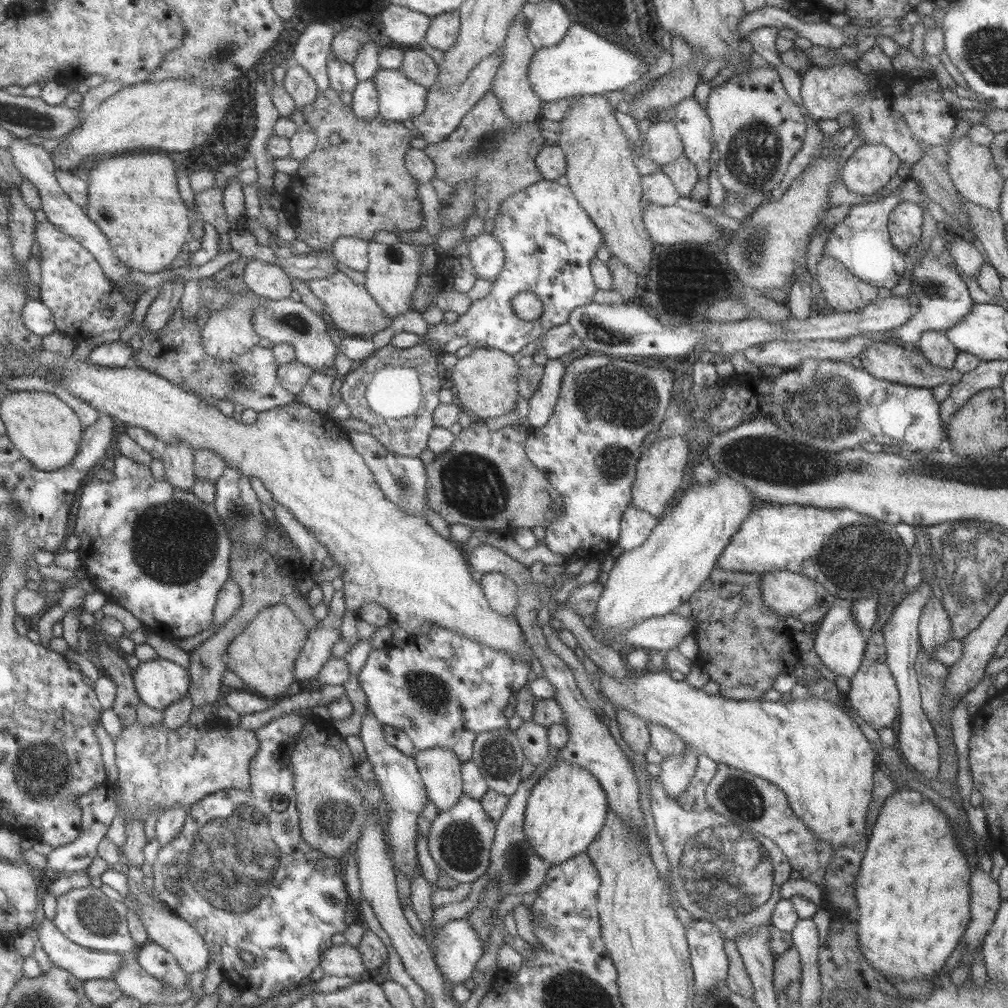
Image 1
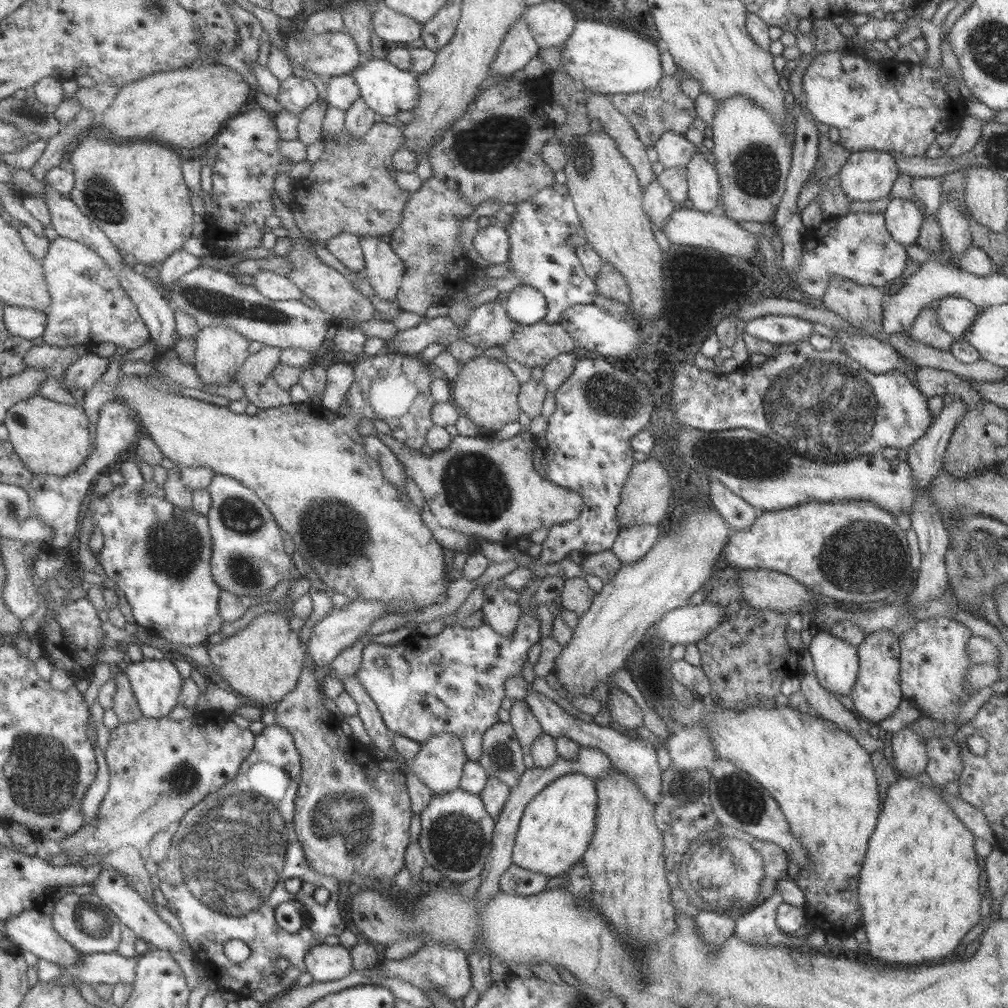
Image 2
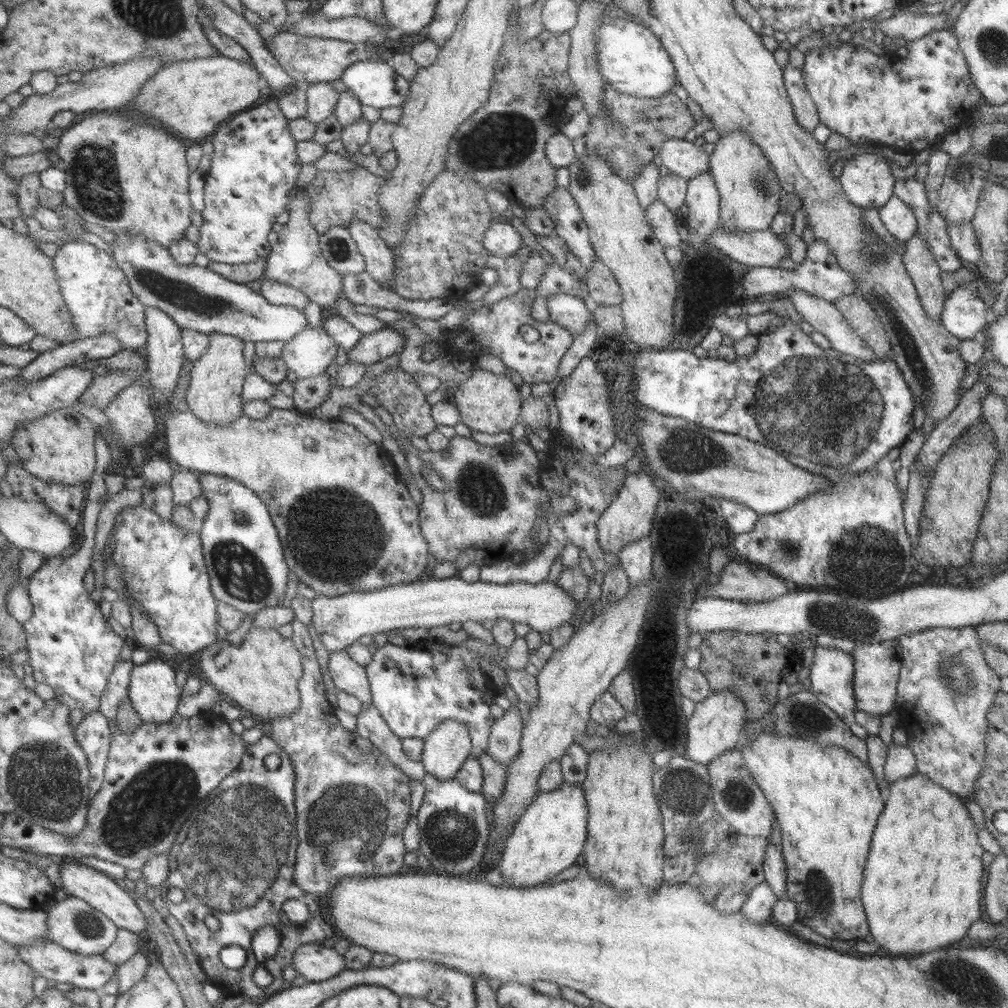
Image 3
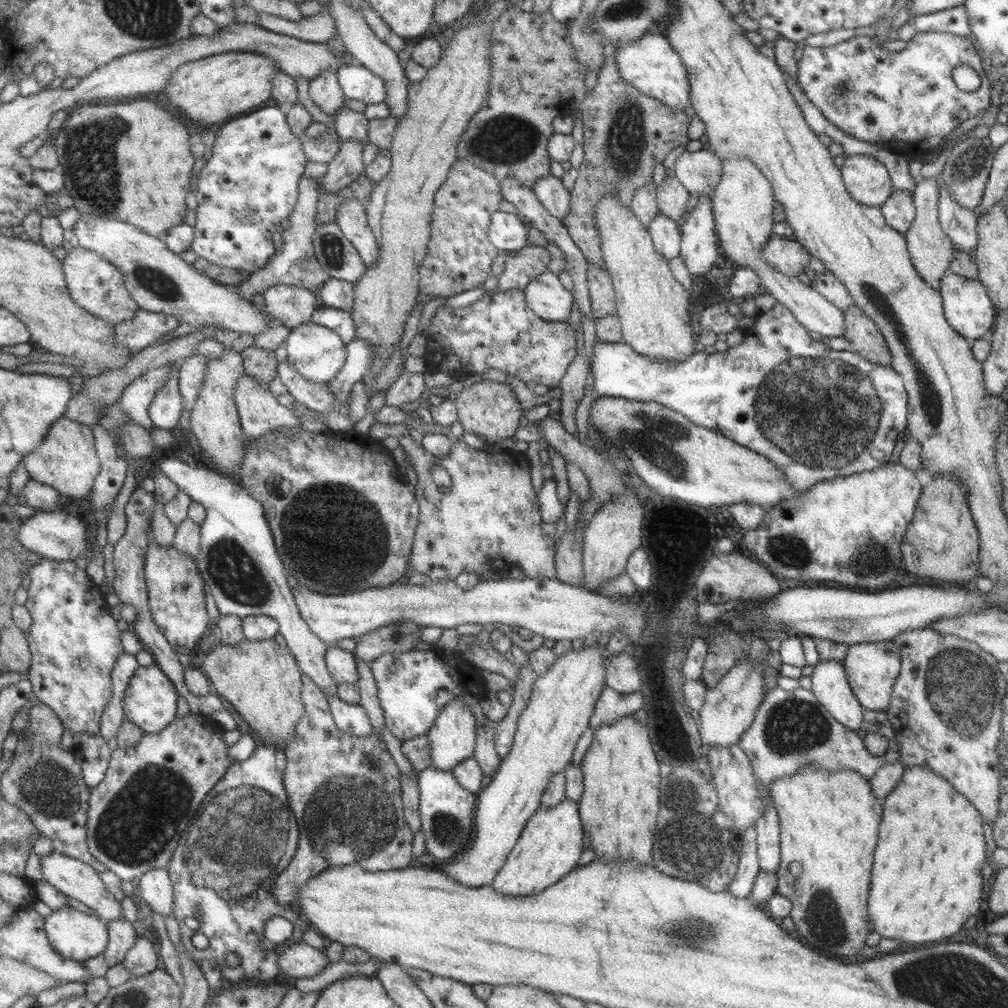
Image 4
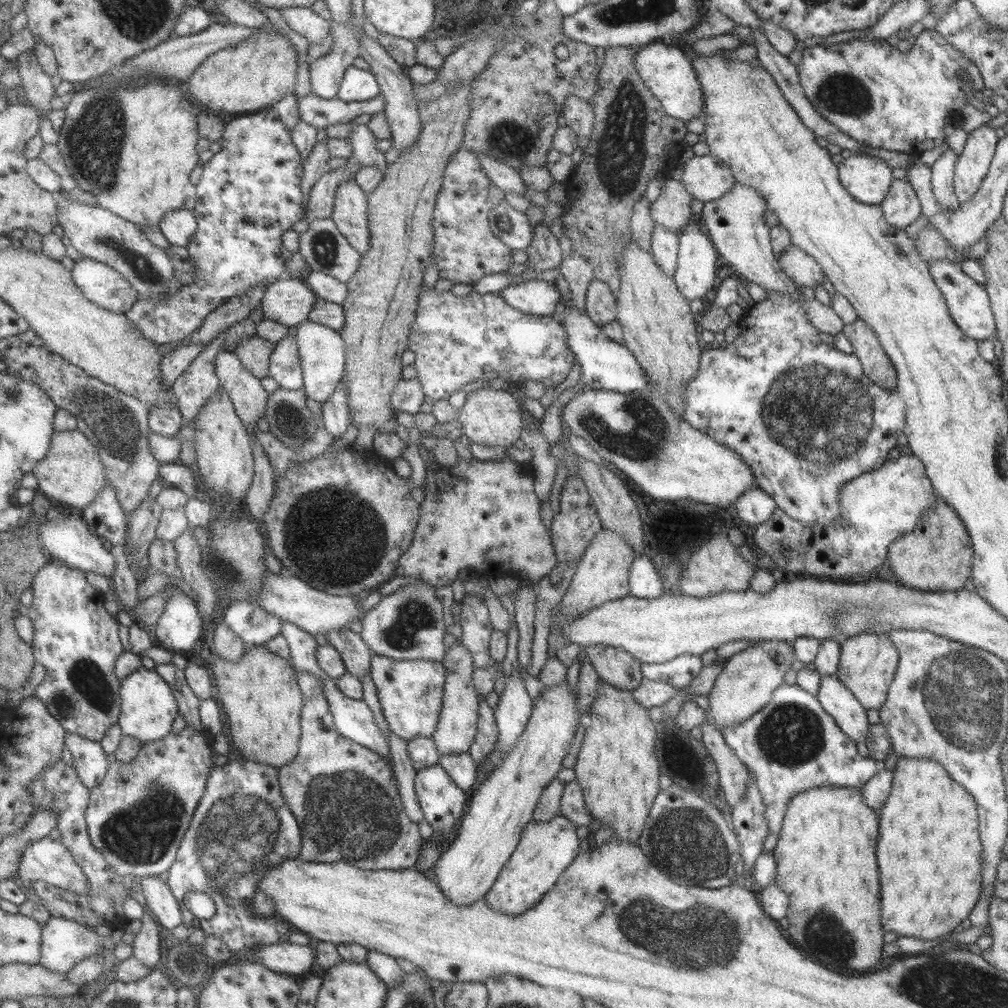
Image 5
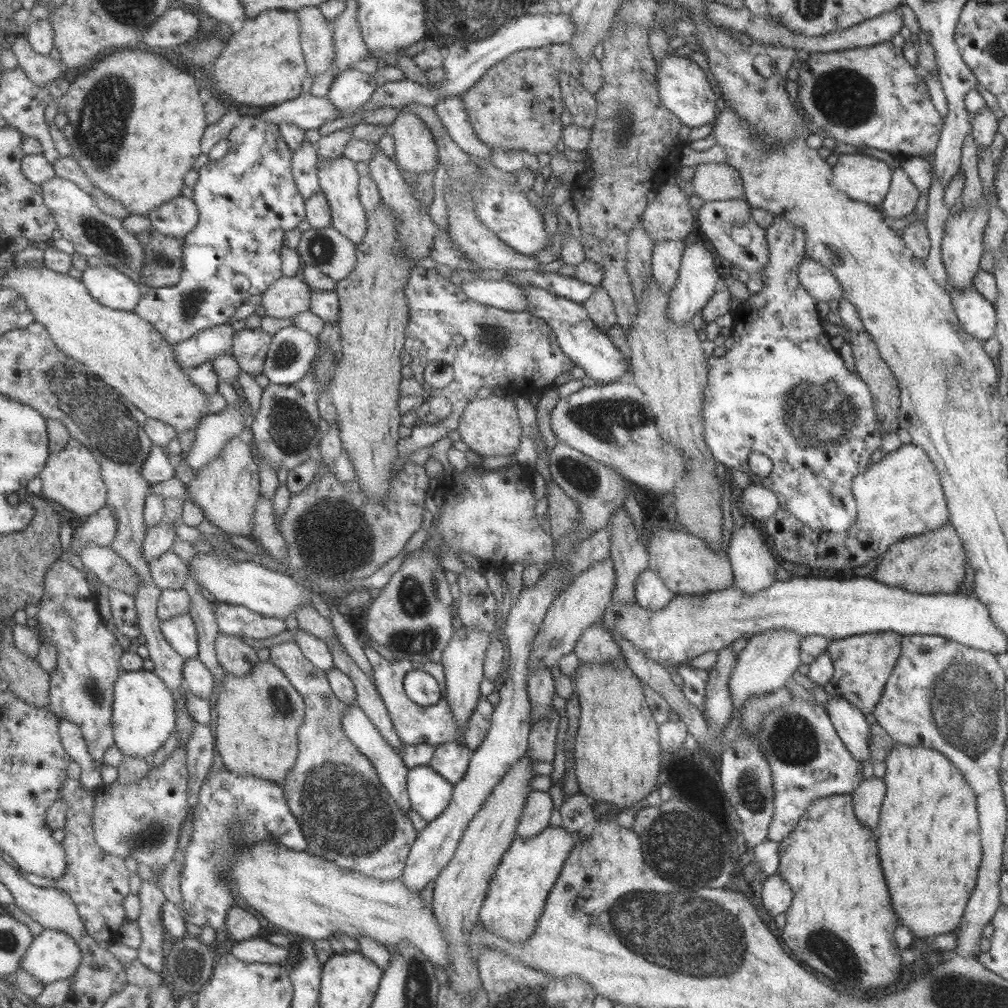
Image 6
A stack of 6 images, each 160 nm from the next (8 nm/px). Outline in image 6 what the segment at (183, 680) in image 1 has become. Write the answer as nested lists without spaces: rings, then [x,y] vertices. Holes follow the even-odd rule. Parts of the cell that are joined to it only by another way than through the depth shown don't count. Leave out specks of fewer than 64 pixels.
[[[143,668],[120,671],[114,686],[114,745],[125,756],[147,758],[174,732],[176,726],[175,699],[166,683],[153,671]]]

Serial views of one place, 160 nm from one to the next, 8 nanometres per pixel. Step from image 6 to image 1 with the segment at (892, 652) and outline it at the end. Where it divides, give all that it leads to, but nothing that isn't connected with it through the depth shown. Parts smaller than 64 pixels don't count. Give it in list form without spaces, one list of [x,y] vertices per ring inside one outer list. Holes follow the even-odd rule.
[[[882,631],[873,632],[866,637],[861,664],[849,682],[850,689],[843,697],[846,705],[873,728],[891,728],[891,724],[899,712],[899,697],[895,681],[887,666]]]

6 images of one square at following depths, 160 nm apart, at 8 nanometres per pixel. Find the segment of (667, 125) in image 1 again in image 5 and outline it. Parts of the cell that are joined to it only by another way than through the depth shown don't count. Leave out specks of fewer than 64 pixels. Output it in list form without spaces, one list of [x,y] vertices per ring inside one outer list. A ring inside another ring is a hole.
[[[711,153],[681,162],[681,182],[692,199],[711,202],[729,192],[736,183],[730,168]]]

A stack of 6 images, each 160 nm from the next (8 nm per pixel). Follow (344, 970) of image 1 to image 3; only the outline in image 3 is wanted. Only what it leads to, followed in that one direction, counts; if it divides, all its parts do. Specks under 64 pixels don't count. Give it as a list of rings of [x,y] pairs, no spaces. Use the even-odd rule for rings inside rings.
[[[321,943],[301,944],[293,952],[296,974],[309,982],[321,982],[345,969],[345,959],[334,948],[325,948]]]

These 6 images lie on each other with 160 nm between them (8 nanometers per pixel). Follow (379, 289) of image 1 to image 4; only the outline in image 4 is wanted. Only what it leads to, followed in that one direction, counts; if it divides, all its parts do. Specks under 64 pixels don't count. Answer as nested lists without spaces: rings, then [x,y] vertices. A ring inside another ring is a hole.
[[[345,199],[340,202],[336,206],[334,221],[365,265],[377,260],[377,243],[368,227],[364,206],[358,200]]]

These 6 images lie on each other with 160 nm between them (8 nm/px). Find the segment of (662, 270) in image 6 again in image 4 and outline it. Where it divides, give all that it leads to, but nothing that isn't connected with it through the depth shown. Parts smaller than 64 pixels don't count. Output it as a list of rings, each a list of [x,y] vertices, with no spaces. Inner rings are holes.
[[[658,214],[647,226],[655,250],[663,258],[671,260],[677,258],[680,253],[680,222],[671,220],[662,214]]]

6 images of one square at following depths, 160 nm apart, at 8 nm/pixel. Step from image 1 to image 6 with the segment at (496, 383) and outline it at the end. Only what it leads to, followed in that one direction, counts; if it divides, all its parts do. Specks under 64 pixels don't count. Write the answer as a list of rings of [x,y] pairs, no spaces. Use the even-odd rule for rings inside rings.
[[[502,393],[483,398],[483,400],[479,400],[479,398],[471,400],[461,412],[456,430],[468,450],[475,452],[482,458],[513,455],[523,437],[522,426],[517,418],[513,401],[503,396]]]

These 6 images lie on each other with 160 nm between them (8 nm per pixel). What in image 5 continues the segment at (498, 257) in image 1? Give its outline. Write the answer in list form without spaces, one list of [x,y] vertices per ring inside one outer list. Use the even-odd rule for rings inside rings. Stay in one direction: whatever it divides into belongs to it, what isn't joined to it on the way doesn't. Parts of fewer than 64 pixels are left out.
[[[501,199],[487,215],[491,232],[511,250],[524,250],[531,244],[532,230],[524,212],[516,211]]]

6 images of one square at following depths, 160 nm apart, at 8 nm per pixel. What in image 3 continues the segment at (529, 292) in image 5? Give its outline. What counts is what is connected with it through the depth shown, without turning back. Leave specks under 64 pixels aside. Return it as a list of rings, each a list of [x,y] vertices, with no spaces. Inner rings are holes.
[[[552,294],[546,300],[546,309],[549,322],[563,327],[573,336],[579,336],[585,330],[585,325],[593,320],[584,301],[570,294]]]

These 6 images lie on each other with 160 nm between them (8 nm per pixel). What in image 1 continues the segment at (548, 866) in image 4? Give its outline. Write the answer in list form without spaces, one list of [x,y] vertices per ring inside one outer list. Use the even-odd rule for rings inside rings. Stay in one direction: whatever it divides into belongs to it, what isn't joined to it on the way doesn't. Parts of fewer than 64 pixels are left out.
[[[560,762],[553,768],[549,767],[549,770],[543,773],[531,787],[524,810],[523,834],[527,838],[527,845],[535,850],[535,854],[541,857],[541,860],[549,866],[561,864],[569,858],[587,851],[587,846],[602,828],[607,812],[606,794],[598,780],[588,770]]]

